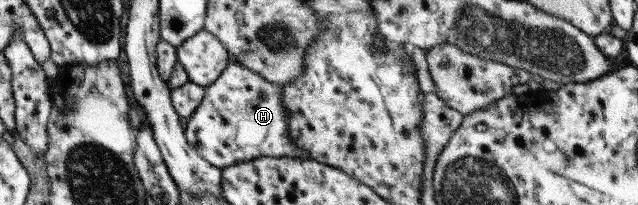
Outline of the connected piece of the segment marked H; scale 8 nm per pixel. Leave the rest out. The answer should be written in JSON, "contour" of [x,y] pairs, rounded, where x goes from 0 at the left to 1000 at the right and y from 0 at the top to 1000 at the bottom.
{"contour":[[[356,263],[354,317],[337,400],[320,424],[315,502],[290,590],[288,668],[292,698],[303,717],[315,776],[343,824],[393,785],[403,766],[472,766],[483,776],[481,732],[469,722],[453,663],[450,624],[450,527],[440,488],[440,420],[422,405],[403,356],[376,317],[362,263]]]}

